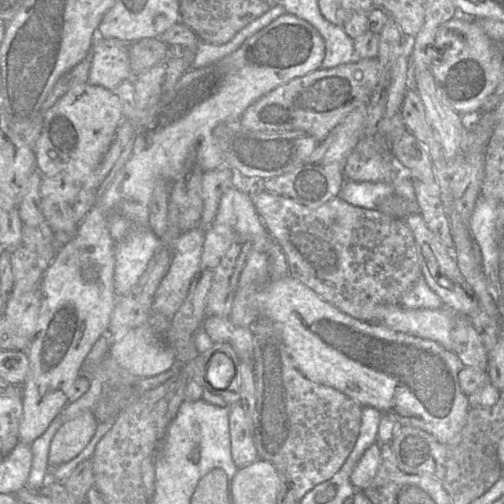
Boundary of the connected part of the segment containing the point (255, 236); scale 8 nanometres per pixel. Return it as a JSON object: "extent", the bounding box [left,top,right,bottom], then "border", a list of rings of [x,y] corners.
{"extent":[214,187,273,250],"border":[[[231,187],[219,201],[214,223],[232,228],[241,237],[249,237],[252,247],[267,250],[273,239],[266,230],[250,195]]]}

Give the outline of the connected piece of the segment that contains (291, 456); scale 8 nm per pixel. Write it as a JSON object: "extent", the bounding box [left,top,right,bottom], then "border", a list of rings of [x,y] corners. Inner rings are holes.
{"extent":[249,314,362,501],"border":[[[260,314],[249,327],[253,335],[252,370],[255,408],[252,436],[259,459],[272,463],[290,483],[299,501],[344,465],[358,439],[362,406],[342,392],[308,379],[294,365],[275,325]]]}

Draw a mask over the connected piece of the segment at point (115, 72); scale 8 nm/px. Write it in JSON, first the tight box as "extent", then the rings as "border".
{"extent":[88,37,132,91],"border":[[[96,37],[92,46],[88,83],[112,91],[122,81],[132,78],[128,45],[116,38]]]}

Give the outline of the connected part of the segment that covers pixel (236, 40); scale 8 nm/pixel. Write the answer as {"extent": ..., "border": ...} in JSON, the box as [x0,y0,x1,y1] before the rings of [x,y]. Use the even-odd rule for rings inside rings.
{"extent":[192,4,286,68],"border":[[[280,4],[270,8],[261,17],[241,29],[230,41],[222,45],[212,44],[200,39],[195,46],[195,58],[192,68],[200,68],[210,65],[228,56],[237,50],[246,39],[269,25],[272,21],[283,14],[286,14],[286,10]]]}

